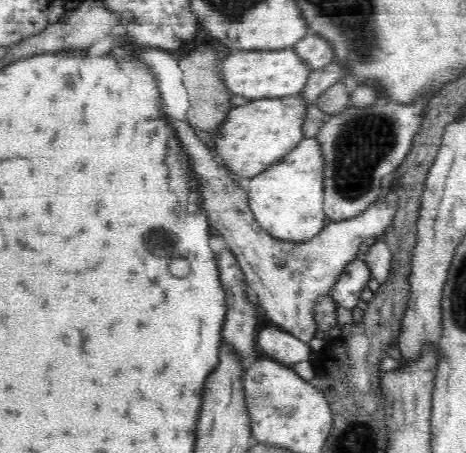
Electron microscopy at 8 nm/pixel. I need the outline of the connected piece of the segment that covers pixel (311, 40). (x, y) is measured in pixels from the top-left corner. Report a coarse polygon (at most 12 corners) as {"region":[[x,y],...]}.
{"region":[[309,33],[292,48],[312,71],[334,62],[334,48]]}

